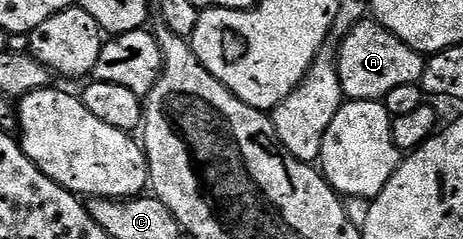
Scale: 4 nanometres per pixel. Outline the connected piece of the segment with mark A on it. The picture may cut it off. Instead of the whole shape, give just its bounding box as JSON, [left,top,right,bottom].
[336,19,425,101]

